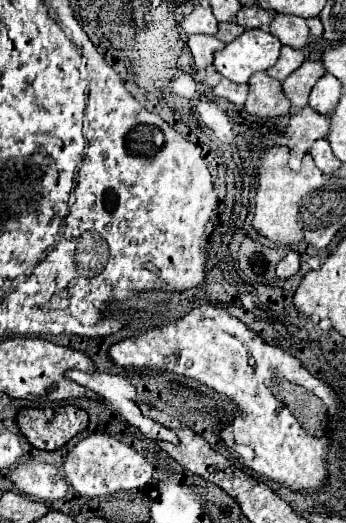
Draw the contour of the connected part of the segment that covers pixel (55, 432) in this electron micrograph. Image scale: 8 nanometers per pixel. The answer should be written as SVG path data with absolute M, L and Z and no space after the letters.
M62 406L58 410L22 408L16 422L32 446L40 450L56 450L86 428L88 414L76 406Z

